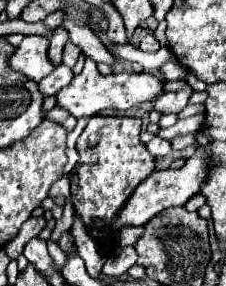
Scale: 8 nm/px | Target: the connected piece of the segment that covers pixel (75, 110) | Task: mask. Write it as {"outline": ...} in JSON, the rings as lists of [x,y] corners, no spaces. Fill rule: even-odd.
{"outline":[[[93,59],[85,61],[85,67],[79,75],[73,77],[67,89],[61,89],[57,97],[57,105],[65,107],[73,117],[91,117],[103,109],[129,109],[147,101],[157,99],[163,93],[163,81],[157,79],[153,73],[141,75],[101,75],[95,67]]]}

